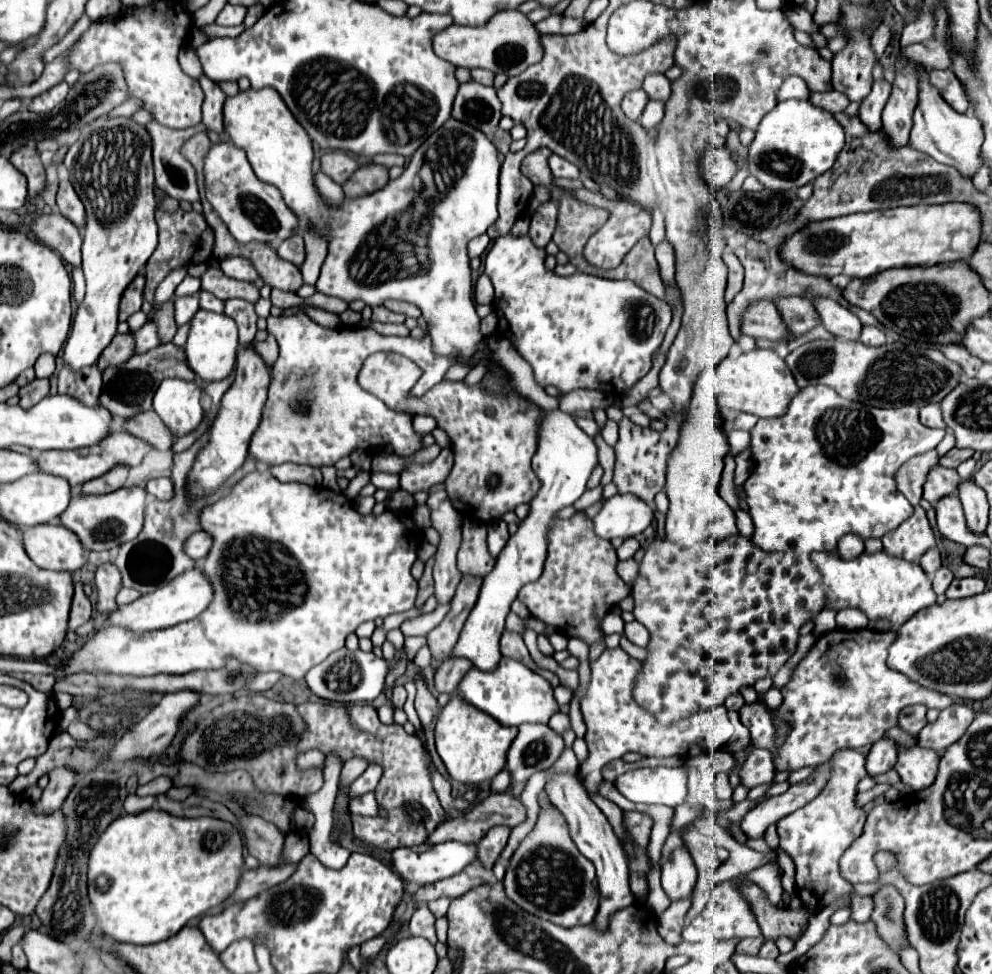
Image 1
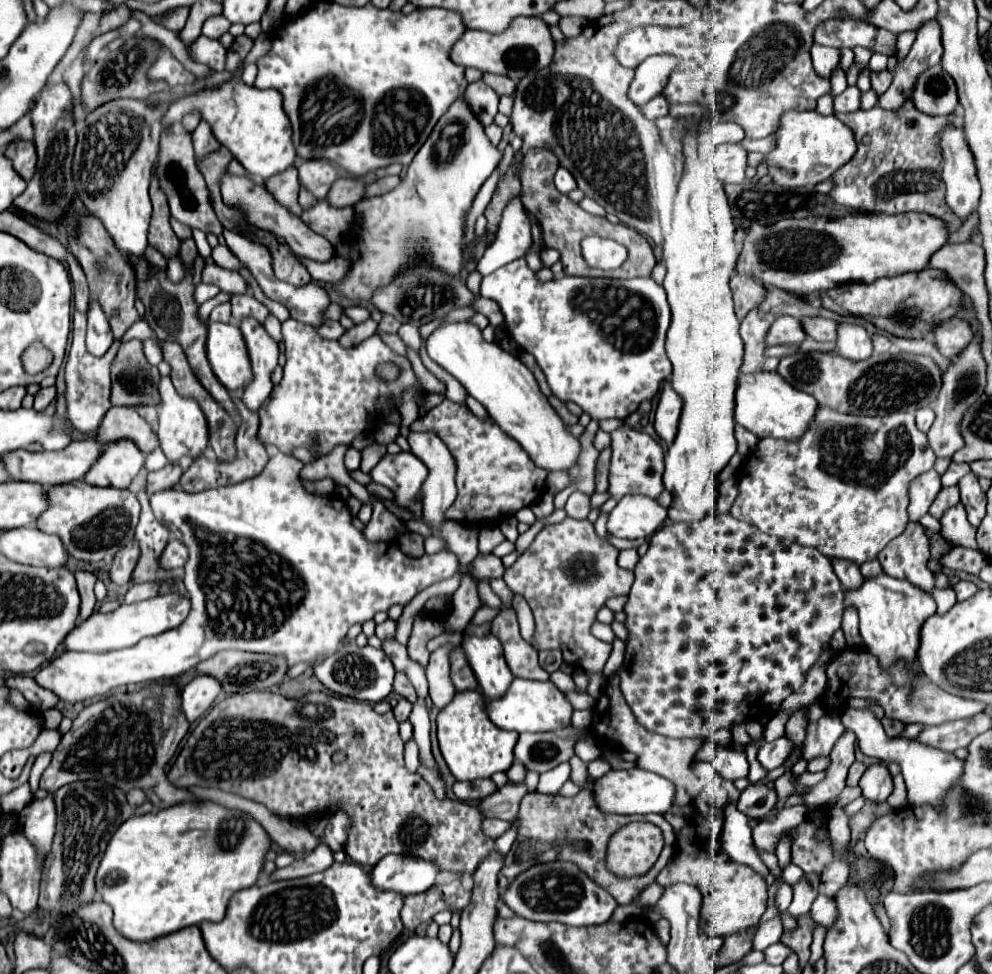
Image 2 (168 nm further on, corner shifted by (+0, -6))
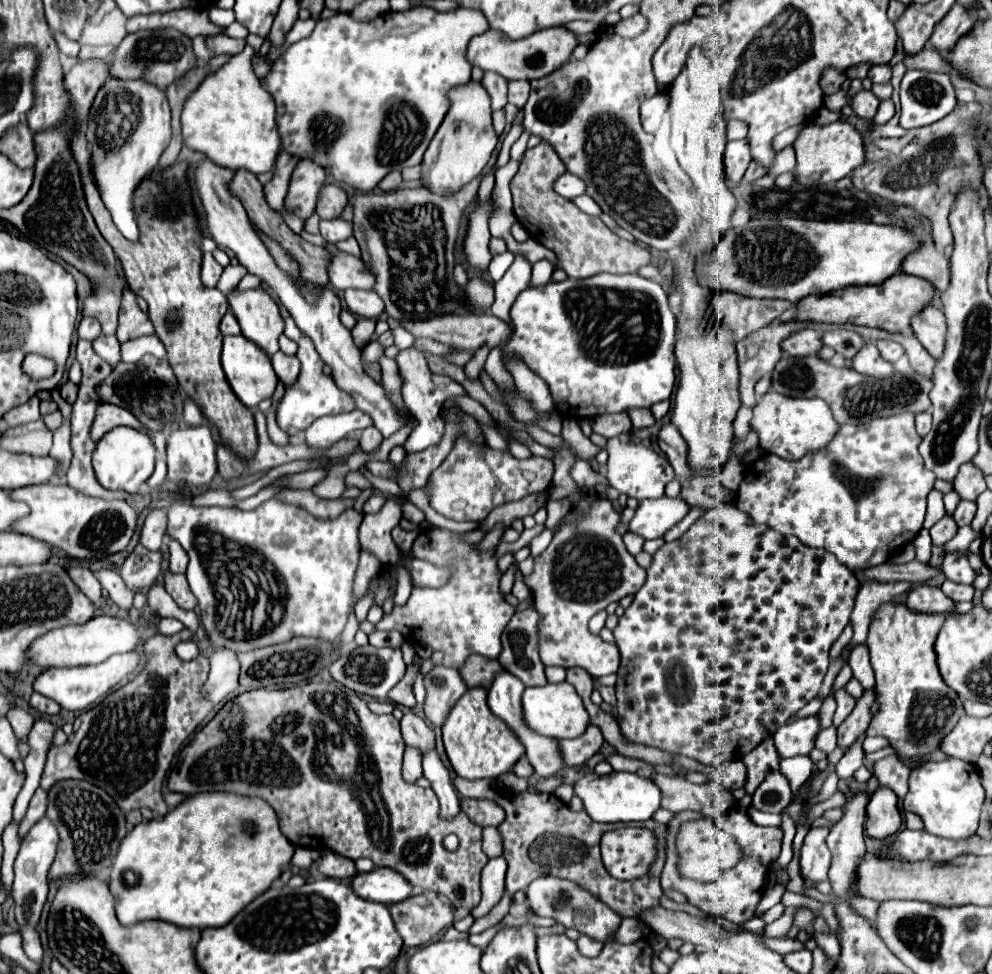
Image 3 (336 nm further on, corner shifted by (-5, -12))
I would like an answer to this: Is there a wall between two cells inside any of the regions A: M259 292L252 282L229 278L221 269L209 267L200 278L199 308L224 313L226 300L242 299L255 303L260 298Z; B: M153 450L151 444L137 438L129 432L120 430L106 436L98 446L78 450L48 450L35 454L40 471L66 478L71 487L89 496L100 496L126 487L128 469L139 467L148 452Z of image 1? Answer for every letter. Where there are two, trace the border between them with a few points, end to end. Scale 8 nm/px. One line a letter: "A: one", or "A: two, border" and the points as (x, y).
A: two, border (200, 289), (202, 288), (213, 293), (223, 303)
B: two, border (128, 468), (123, 464), (118, 464), (103, 475), (85, 481), (77, 488)

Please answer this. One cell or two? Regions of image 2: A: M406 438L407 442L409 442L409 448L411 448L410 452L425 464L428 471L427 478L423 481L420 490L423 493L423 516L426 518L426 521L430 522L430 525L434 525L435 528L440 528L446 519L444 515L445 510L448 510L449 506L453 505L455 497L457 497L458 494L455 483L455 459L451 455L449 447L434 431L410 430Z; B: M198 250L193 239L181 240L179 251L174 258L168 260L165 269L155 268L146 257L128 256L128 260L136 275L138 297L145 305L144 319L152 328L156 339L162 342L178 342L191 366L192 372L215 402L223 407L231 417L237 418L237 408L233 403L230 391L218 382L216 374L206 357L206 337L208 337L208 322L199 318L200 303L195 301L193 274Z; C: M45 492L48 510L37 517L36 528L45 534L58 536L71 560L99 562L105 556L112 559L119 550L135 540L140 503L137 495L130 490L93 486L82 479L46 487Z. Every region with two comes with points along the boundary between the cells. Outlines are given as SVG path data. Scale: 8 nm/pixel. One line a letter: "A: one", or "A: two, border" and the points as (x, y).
A: one
B: two, border (176, 257), (184, 267), (183, 277), (173, 281), (166, 274), (166, 267)
C: one

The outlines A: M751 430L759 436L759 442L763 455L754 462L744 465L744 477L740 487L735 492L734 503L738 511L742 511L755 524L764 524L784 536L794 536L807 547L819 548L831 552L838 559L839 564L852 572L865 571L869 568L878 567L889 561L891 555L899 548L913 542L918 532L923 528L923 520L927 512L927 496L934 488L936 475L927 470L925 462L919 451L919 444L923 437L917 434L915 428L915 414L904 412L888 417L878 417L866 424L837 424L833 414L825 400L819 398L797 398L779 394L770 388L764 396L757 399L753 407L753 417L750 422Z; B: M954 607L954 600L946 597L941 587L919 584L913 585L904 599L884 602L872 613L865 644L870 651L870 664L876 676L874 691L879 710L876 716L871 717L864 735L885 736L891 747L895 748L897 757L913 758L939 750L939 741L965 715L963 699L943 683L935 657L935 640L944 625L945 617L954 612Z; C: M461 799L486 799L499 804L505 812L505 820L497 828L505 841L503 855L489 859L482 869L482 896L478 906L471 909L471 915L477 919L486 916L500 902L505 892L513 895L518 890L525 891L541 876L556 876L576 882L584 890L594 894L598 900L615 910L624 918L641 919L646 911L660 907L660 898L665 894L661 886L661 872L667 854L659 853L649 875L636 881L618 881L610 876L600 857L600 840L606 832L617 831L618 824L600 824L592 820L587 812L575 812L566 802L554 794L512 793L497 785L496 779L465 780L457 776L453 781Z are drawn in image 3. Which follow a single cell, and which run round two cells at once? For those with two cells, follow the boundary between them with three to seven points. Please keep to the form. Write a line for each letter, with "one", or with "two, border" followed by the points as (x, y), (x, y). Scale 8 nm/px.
A: two, border (839, 425), (823, 447), (808, 451), (800, 459), (785, 459), (770, 452), (763, 452)
B: two, border (904, 599), (915, 610), (939, 612), (945, 616)
C: two, border (503, 855), (507, 864), (504, 875), (504, 889), (506, 891)

